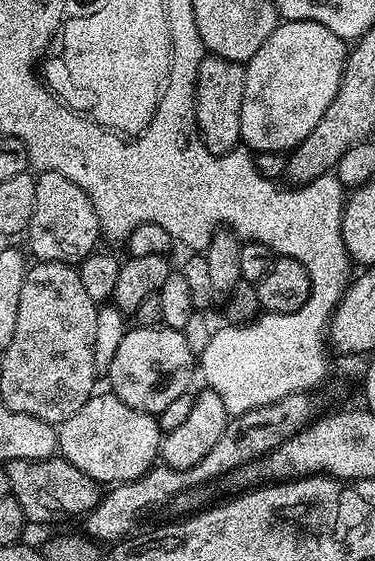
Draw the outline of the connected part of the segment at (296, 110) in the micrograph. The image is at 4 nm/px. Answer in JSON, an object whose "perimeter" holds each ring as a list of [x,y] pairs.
{"perimeter":[[[287,21],[277,24],[271,36],[263,43],[245,65],[245,86],[243,87],[243,107],[241,108],[241,139],[253,151],[262,153],[285,153],[296,149],[300,141],[305,141],[315,123],[323,119],[323,111],[331,107],[331,99],[339,91],[343,79],[347,43],[335,31],[327,31],[323,23],[314,21]]]}

